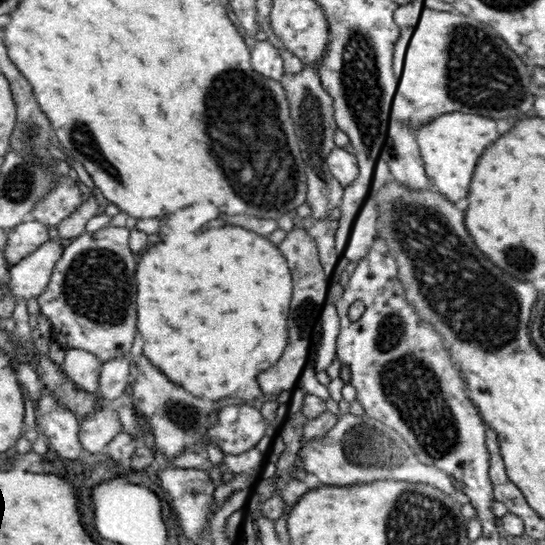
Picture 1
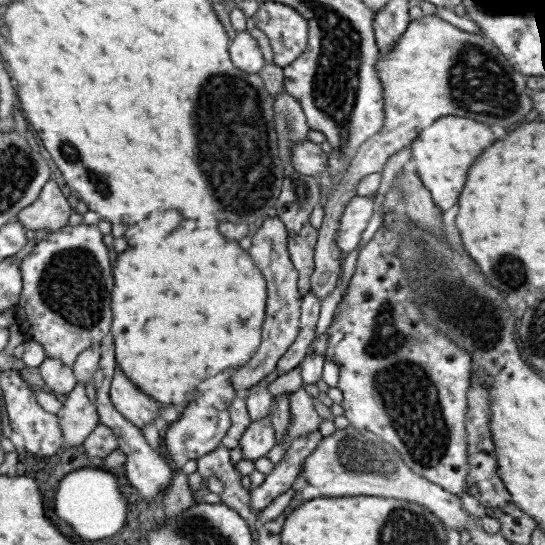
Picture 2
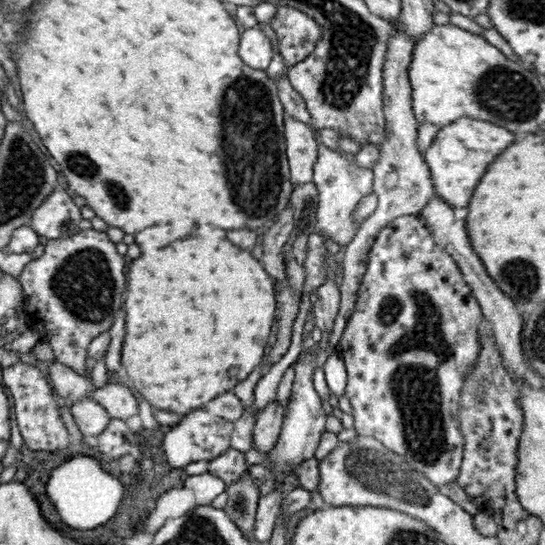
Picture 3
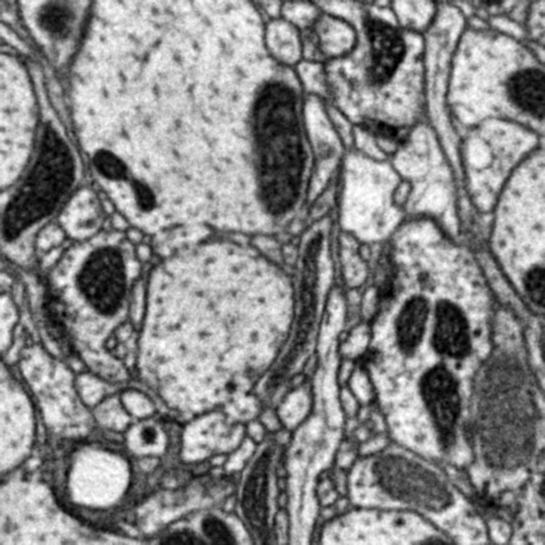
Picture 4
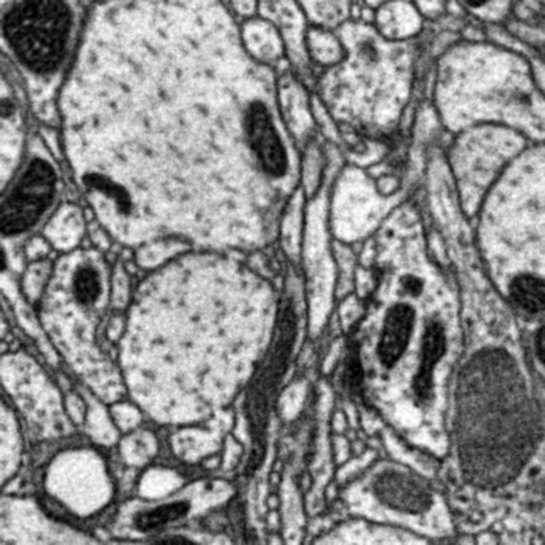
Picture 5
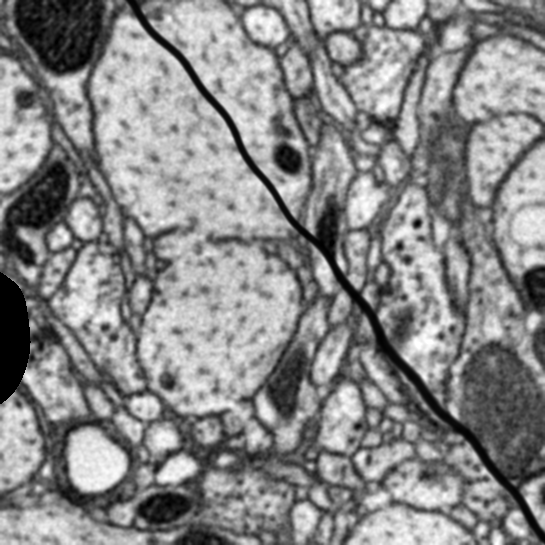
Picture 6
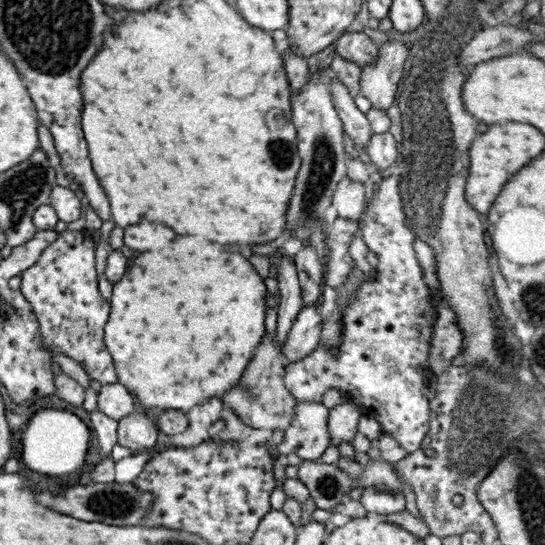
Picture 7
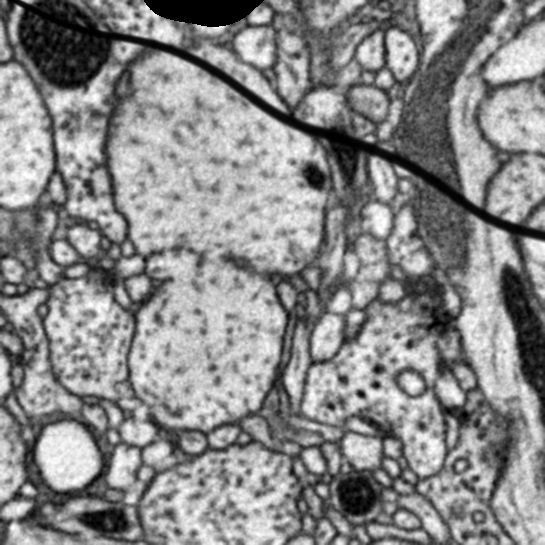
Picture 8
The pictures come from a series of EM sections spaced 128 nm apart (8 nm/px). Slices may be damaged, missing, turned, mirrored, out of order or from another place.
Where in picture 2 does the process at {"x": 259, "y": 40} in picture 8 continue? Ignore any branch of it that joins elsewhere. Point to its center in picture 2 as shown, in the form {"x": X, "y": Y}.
{"x": 244, "y": 52}

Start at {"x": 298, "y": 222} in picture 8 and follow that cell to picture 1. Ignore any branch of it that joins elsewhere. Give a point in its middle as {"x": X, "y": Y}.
{"x": 150, "y": 85}

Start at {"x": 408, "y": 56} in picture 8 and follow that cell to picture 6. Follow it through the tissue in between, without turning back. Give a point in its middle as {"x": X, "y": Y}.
{"x": 406, "y": 11}

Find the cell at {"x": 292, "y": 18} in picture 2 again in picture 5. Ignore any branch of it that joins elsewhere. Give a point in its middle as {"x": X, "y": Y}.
{"x": 324, "y": 48}

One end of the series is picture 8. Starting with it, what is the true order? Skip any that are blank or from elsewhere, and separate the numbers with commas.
8, 7, 6, 5, 4, 3, 2, 1

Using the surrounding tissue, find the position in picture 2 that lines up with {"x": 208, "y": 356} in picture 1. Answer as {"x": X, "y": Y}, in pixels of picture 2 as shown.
{"x": 175, "y": 352}

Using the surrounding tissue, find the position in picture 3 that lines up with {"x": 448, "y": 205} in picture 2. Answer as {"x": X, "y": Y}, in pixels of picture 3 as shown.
{"x": 451, "y": 203}

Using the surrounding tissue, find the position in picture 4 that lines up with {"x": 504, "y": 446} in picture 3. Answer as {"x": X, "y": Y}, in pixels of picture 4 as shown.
{"x": 520, "y": 445}

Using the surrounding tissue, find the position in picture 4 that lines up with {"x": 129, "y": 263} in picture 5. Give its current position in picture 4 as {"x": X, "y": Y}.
{"x": 150, "y": 256}

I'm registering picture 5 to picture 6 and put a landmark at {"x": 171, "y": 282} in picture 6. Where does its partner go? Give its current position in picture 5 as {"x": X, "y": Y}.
{"x": 155, "y": 297}

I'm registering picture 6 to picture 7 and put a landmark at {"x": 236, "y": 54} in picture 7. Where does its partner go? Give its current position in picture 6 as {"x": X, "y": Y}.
{"x": 243, "y": 67}

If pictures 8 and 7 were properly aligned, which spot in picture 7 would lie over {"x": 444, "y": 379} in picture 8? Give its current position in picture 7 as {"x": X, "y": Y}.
{"x": 426, "y": 376}

